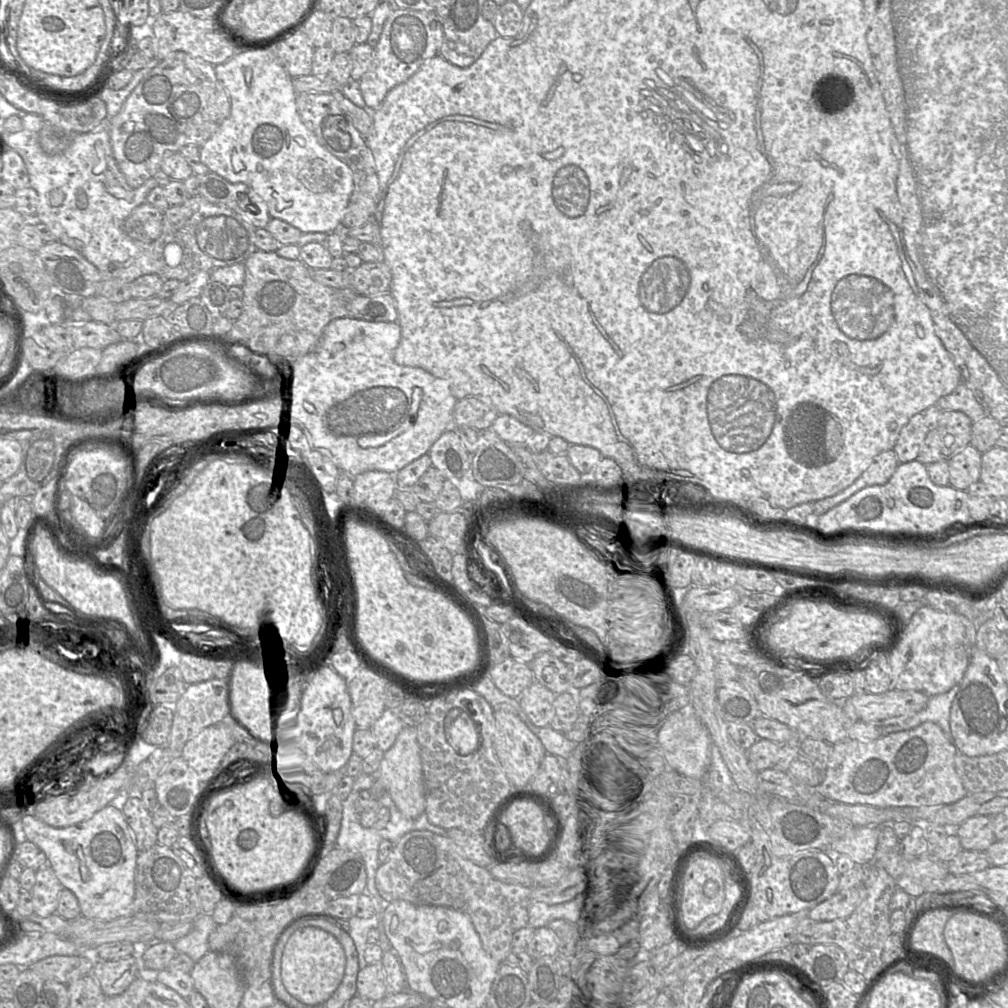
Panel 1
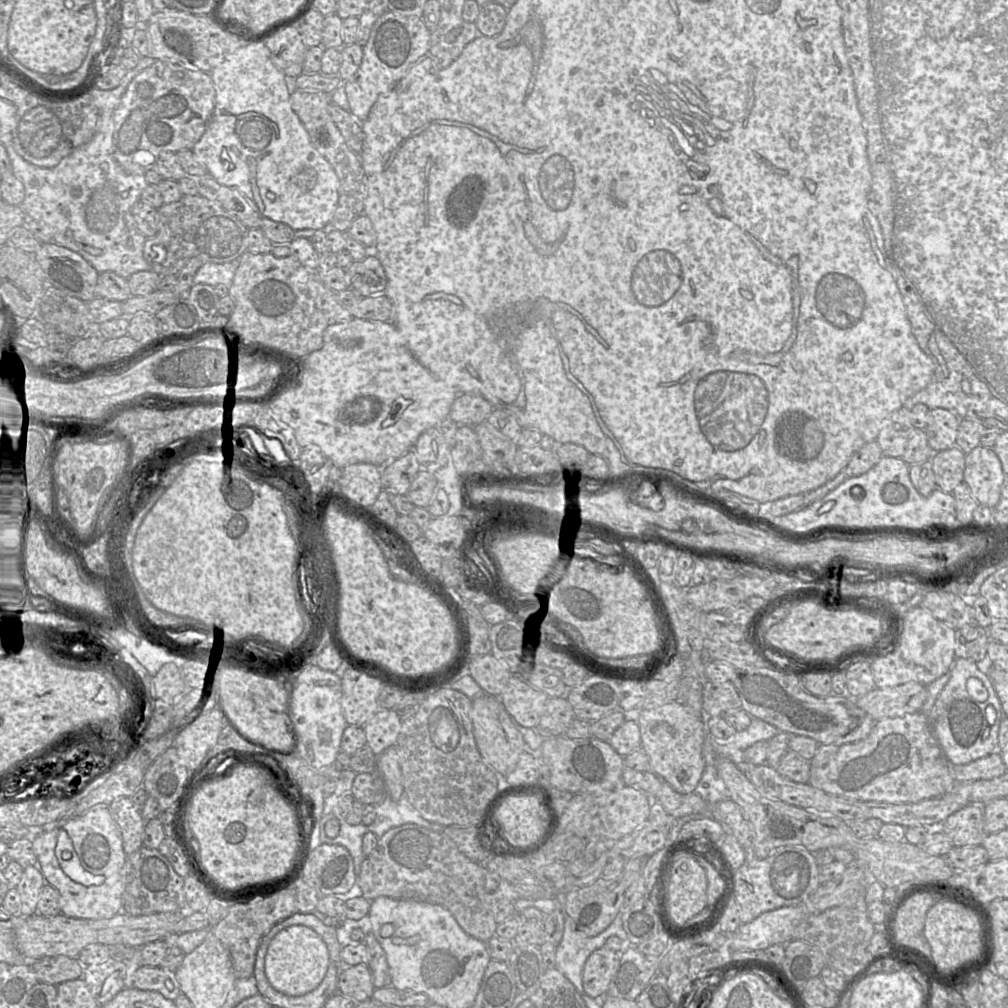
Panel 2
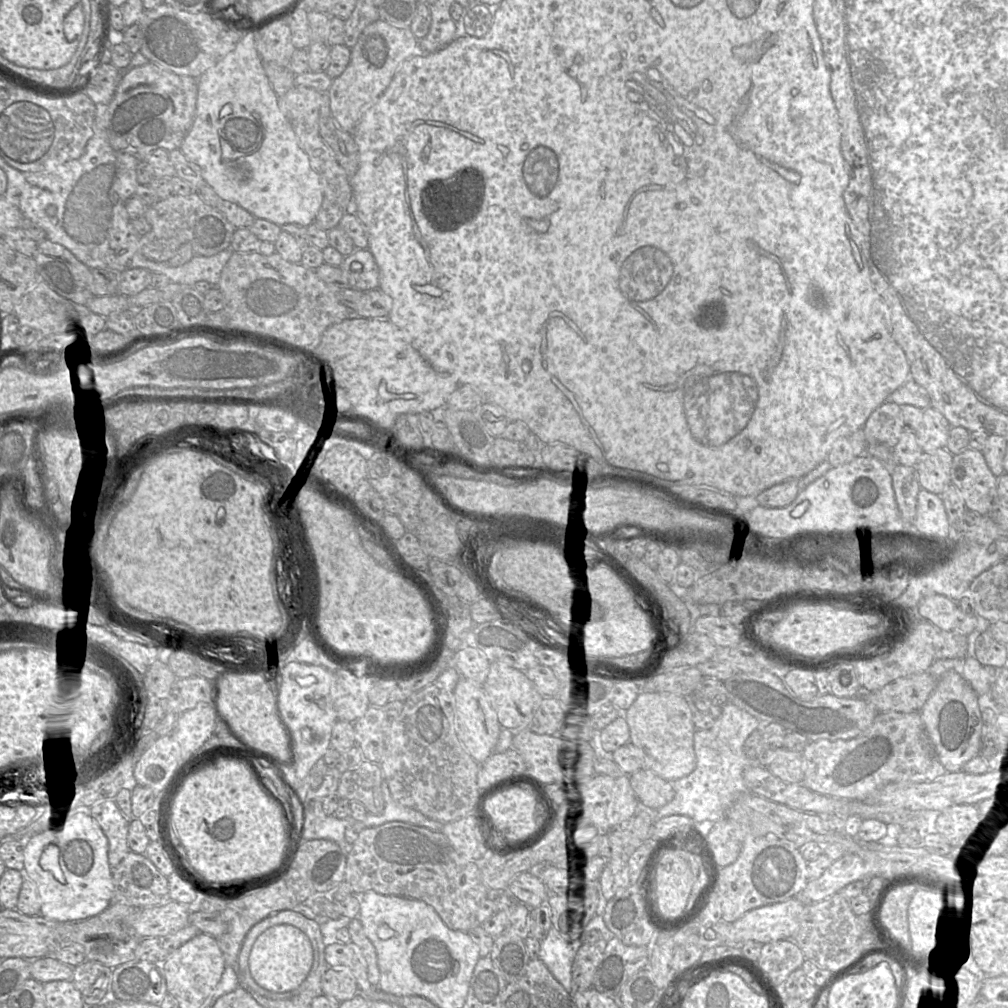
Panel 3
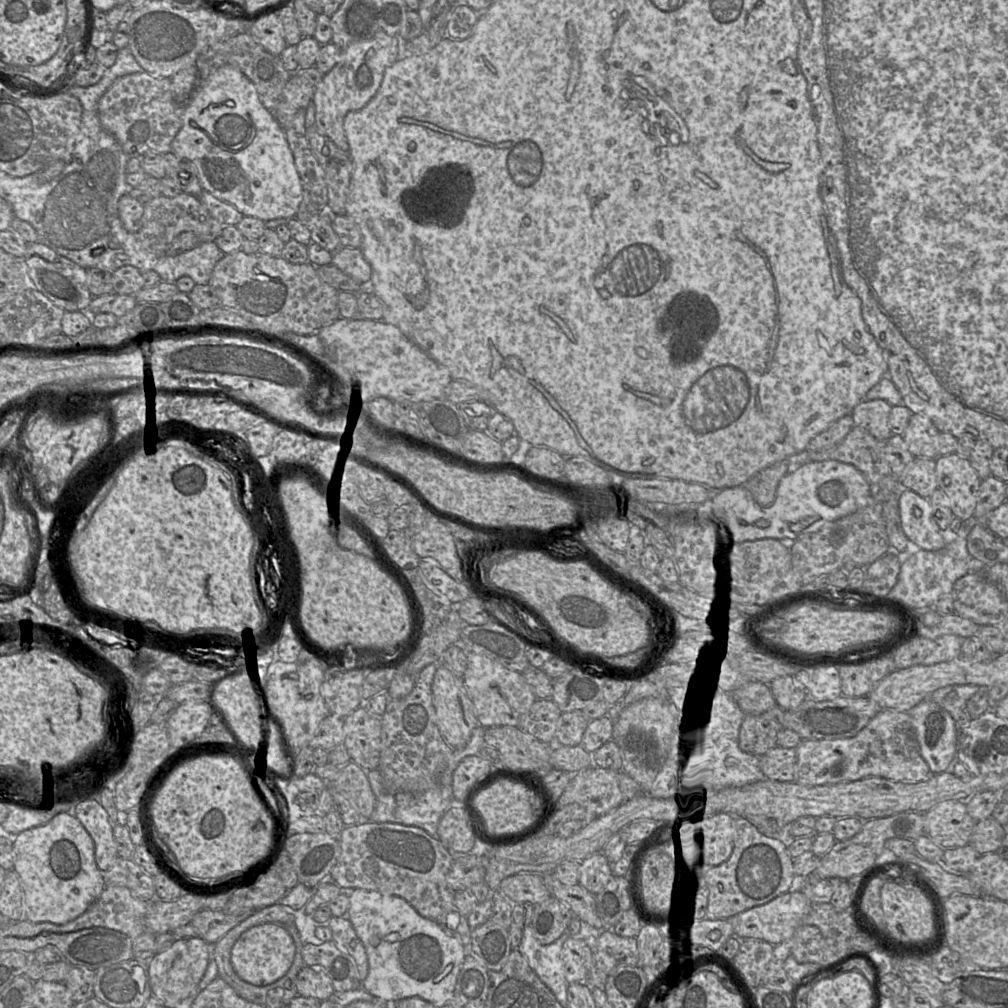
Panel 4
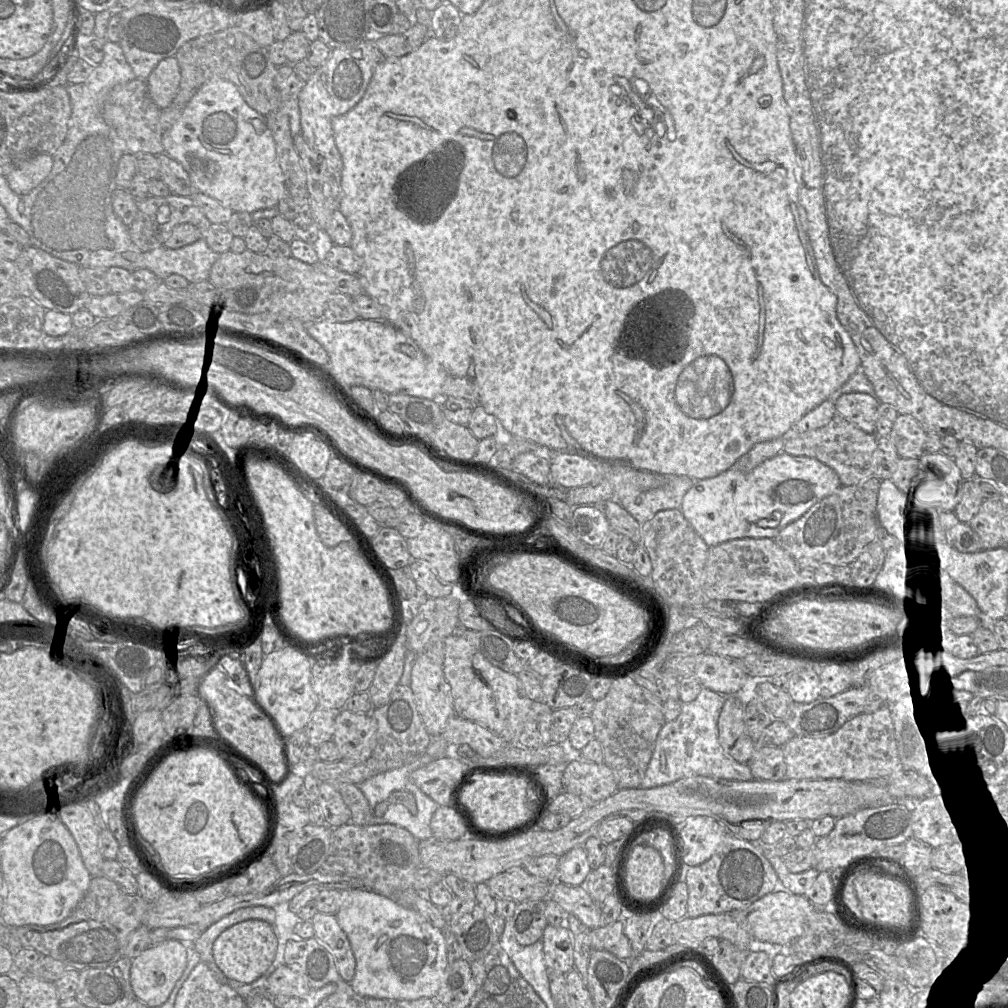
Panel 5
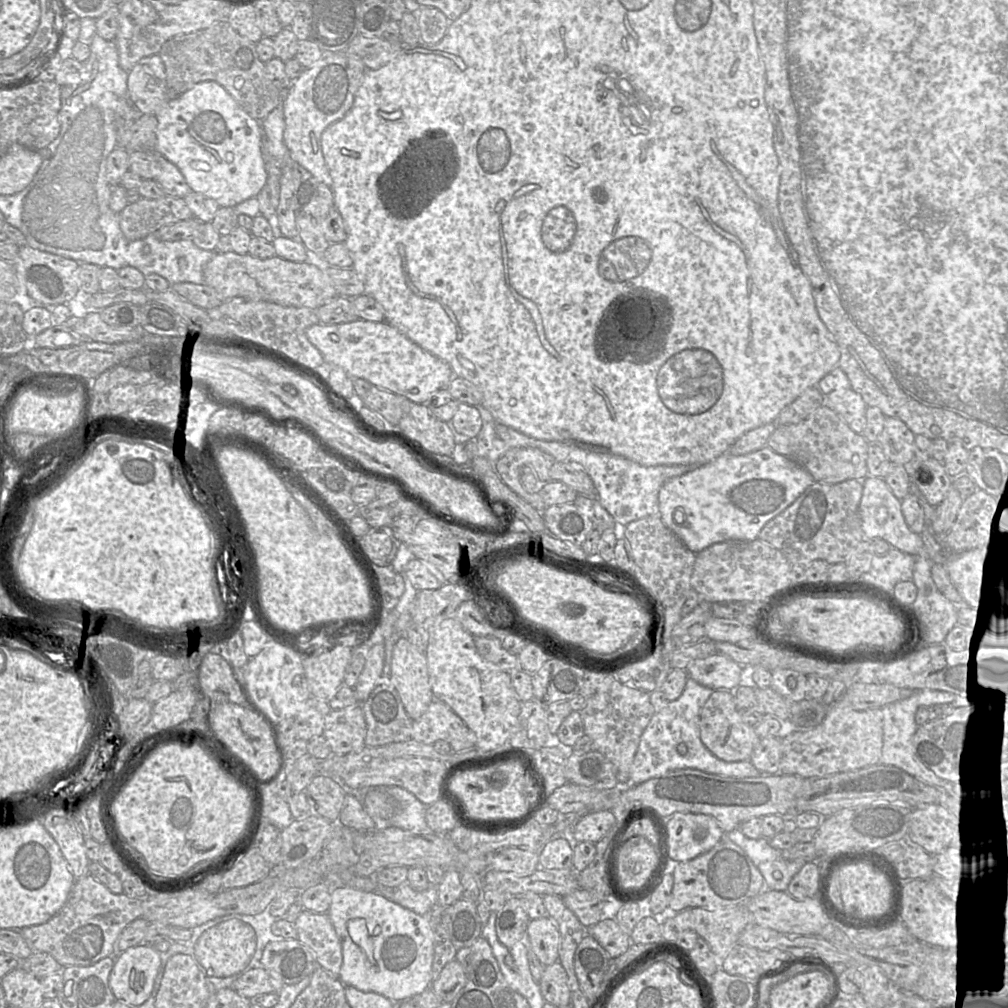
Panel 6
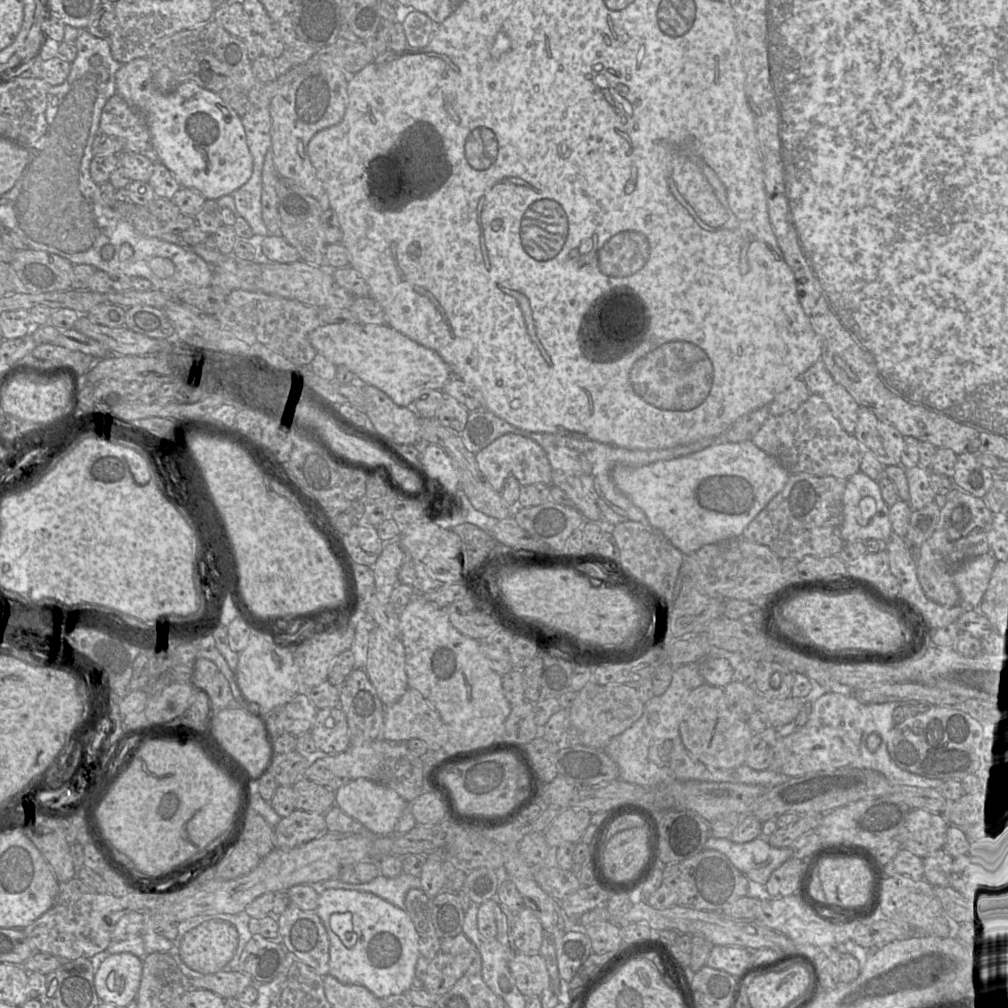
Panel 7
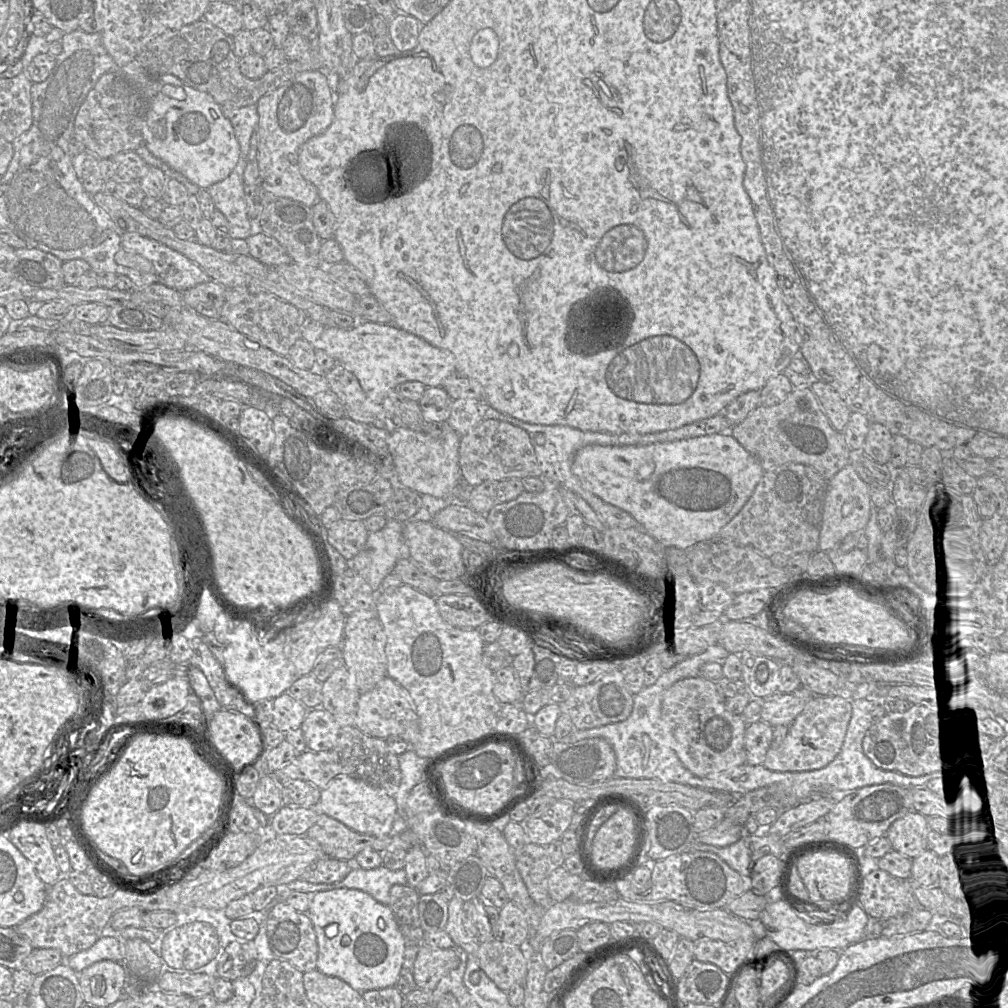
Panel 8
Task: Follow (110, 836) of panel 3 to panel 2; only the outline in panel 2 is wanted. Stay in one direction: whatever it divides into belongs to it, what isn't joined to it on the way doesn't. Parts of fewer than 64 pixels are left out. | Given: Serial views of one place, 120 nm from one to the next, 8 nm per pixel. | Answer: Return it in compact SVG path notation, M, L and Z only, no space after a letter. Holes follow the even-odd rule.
M122 797L109 805L113 820L119 826L123 838L123 850L127 856L143 846L147 821L136 809L131 797Z

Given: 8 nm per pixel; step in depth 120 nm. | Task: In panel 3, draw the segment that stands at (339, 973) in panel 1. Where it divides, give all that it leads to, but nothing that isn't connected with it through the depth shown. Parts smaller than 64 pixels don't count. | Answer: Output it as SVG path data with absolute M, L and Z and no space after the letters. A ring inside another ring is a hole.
M287 924L272 926L255 940L248 958L248 967L254 981L275 993L297 989L309 974L314 960L311 942L300 929Z

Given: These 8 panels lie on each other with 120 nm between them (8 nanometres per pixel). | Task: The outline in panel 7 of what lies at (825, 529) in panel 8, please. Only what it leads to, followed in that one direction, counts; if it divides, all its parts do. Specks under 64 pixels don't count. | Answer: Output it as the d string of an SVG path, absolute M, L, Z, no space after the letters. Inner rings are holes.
M859 471L846 481L843 495L841 537L844 543L876 539L887 542L893 532L889 517L890 507L884 501L877 481Z

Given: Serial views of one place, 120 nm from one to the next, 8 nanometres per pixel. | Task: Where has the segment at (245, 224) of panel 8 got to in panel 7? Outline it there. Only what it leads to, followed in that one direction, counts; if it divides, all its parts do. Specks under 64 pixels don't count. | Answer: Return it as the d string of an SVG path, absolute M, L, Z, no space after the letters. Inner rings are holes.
M253 170L250 179L231 196L234 198L237 216L244 218L251 226L255 241L269 234L262 218L262 170Z

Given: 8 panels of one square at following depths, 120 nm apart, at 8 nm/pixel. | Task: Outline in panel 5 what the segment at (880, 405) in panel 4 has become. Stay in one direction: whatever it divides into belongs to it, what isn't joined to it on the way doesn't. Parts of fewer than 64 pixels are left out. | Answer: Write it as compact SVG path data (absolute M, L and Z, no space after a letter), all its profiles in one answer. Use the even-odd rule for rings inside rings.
M844 393L835 399L836 414L866 433L875 434L877 408L880 403L875 394Z

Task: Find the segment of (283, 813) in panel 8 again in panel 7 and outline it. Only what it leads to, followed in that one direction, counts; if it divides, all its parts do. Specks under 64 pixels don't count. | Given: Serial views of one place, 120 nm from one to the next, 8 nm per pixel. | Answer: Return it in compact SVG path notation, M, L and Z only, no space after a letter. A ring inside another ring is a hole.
M296 809L273 829L275 847L294 848L321 836L327 826L324 814Z

